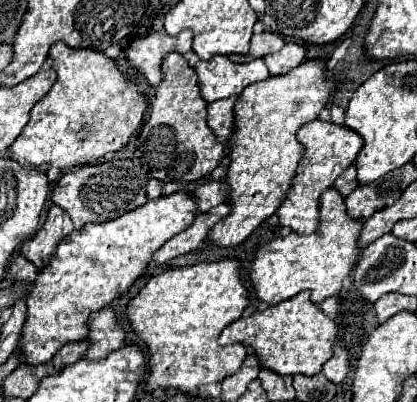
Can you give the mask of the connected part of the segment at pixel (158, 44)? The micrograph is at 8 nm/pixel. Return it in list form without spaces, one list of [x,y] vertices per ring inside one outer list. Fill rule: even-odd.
[[[158,31],[138,41],[132,41],[130,47],[124,51],[124,57],[144,77],[148,85],[156,87],[162,79],[162,71],[160,71],[162,57],[170,51],[184,55],[190,49],[192,49],[192,31],[182,31],[176,37],[170,37],[164,31]]]

